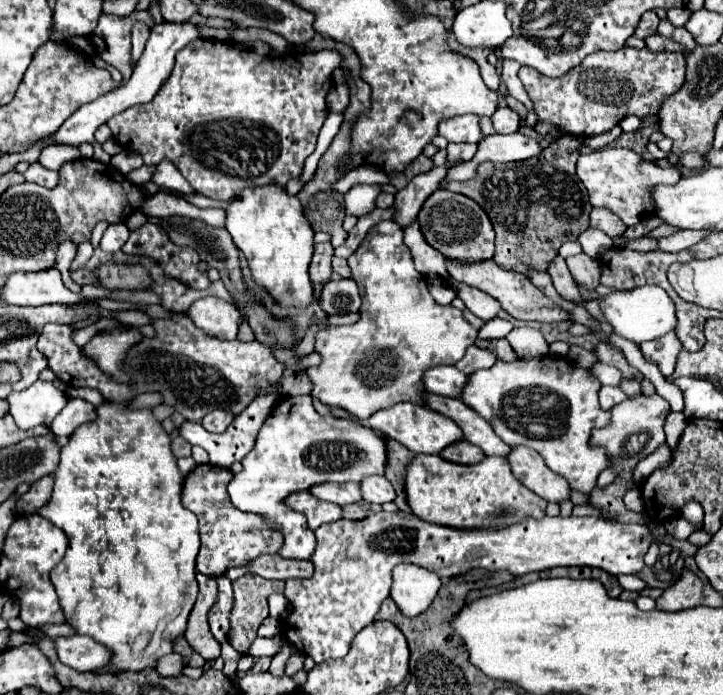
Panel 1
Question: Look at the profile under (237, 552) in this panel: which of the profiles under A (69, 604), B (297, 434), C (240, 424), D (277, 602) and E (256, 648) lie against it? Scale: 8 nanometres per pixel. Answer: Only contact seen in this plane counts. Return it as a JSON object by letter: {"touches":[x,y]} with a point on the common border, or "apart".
{"A":{"touches":[197,522]},"B":{"touches":[253,513]},"C":{"touches":[219,465]},"D":"apart","E":"apart"}

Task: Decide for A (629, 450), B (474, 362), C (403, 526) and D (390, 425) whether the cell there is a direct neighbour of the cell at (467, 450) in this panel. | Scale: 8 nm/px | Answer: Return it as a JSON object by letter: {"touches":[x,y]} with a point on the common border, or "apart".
{"A":"apart","B":"apart","C":"apart","D":{"touches":[450,445]}}

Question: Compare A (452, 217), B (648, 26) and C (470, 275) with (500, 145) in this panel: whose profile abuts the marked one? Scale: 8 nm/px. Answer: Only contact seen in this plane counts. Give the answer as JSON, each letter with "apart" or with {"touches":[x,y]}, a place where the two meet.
{"A":"apart","B":"apart","C":"apart"}

